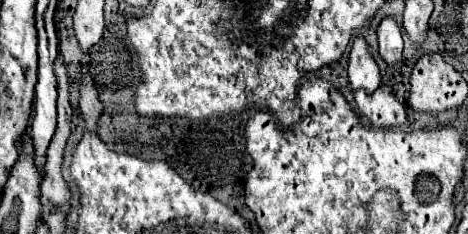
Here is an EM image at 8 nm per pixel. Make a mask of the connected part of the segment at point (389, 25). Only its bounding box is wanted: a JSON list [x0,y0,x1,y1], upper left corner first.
[376,16,402,64]

